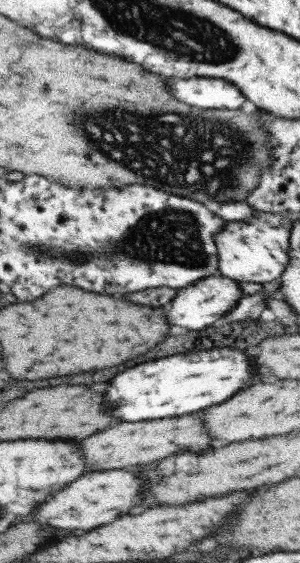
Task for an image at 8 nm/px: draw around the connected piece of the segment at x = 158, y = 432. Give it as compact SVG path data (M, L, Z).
M196 415L190 417L166 417L166 421L138 421L138 423L116 423L104 431L98 431L78 443L78 453L88 471L94 469L122 469L126 465L152 463L172 453L202 451L210 443Z

